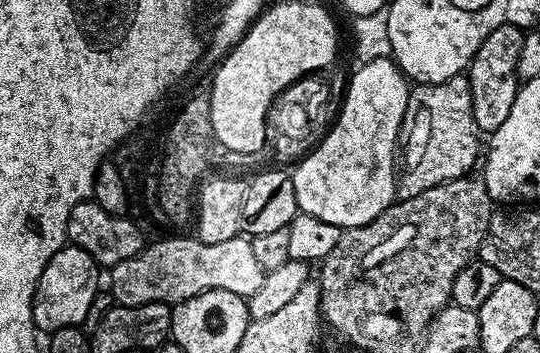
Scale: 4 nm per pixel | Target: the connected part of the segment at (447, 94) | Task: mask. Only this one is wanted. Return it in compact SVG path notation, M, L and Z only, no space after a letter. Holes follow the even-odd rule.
M466 74L444 83L420 83L410 88L401 140L401 170L397 175L399 199L412 199L425 189L461 179L481 159L481 132L473 117L473 93ZM479 159L479 160L478 160Z

